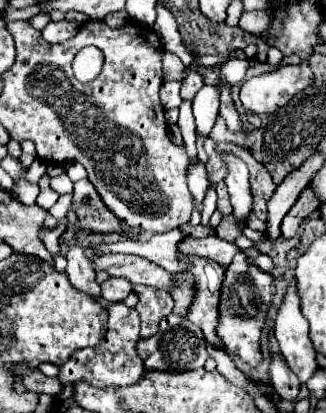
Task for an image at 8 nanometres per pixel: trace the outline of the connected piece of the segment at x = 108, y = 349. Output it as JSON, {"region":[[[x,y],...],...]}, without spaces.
{"region":[[[113,303],[107,311],[109,311],[109,321],[107,321],[107,333],[103,341],[99,341],[95,347],[75,351],[71,359],[61,365],[61,371],[59,371],[61,383],[85,381],[95,387],[115,387],[115,385],[129,387],[131,383],[137,383],[141,375],[145,375],[145,365],[141,363],[141,357],[135,353],[135,343],[139,339],[137,311],[125,307],[123,303]]]}

